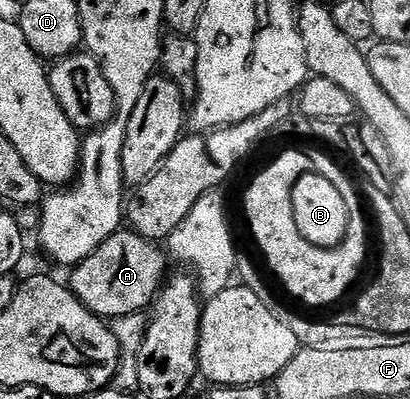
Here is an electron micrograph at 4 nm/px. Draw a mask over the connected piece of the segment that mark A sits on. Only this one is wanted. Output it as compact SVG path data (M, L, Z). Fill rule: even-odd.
M120 231L109 235L109 239L89 255L89 259L70 270L69 288L95 317L114 319L142 314L159 296L165 284L169 273L167 261L168 254L156 242L146 241L134 231Z

